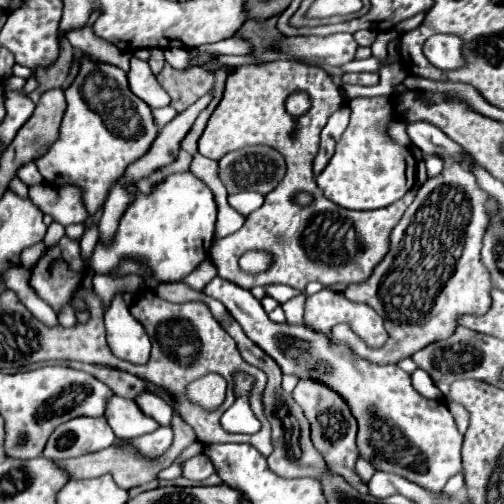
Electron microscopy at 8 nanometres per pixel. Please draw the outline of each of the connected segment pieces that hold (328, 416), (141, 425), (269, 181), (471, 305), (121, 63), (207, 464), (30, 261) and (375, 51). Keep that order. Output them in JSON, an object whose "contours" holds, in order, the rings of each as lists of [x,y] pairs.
{"contours":[[[[310,378],[300,380],[298,386],[294,388],[292,396],[302,406],[304,414],[310,420],[310,426],[312,426],[312,442],[314,442],[316,450],[324,456],[324,460],[330,464],[330,468],[334,468],[338,474],[342,474],[348,480],[348,484],[352,488],[356,488],[360,494],[368,494],[368,486],[360,480],[360,476],[354,470],[356,460],[360,456],[358,454],[358,448],[356,448],[358,422],[352,416],[346,400],[338,392],[334,392],[330,386],[326,386],[324,382],[310,380]]],[[[118,394],[106,400],[104,418],[114,430],[116,438],[122,438],[122,440],[130,440],[130,438],[136,438],[136,436],[142,436],[160,428],[160,424],[154,418],[144,416],[132,400],[122,398]]],[[[248,146],[228,152],[220,160],[220,178],[228,194],[254,190],[260,194],[272,192],[286,174],[284,156],[270,146]]],[[[444,162],[444,170],[420,186],[414,202],[394,226],[390,250],[376,264],[370,278],[350,284],[344,292],[348,300],[370,304],[380,312],[390,334],[386,344],[378,350],[368,348],[342,324],[332,328],[330,342],[346,344],[356,356],[372,364],[396,364],[428,344],[452,336],[462,316],[488,312],[492,282],[480,258],[482,240],[492,222],[486,200],[488,194],[460,162]]],[[[90,22],[80,26],[80,28],[72,28],[66,34],[66,40],[76,50],[80,50],[82,54],[88,54],[88,56],[92,56],[96,60],[104,60],[108,64],[116,64],[124,72],[128,70],[128,52],[122,52],[114,44],[110,44],[110,42],[102,40],[100,36],[96,36],[92,32],[92,28],[90,28]]],[[[202,452],[196,454],[196,456],[192,456],[192,458],[188,458],[186,462],[182,462],[182,476],[188,478],[188,480],[194,480],[194,482],[200,482],[200,480],[208,478],[214,472],[216,472],[214,464]]],[[[43,241],[26,248],[20,255],[21,263],[25,263],[25,267],[34,267],[34,264],[36,264],[42,254],[44,254],[45,250],[46,248]]],[[[395,30],[379,32],[375,42],[371,46],[372,55],[377,57],[382,62],[385,62],[388,56],[387,45],[390,41],[396,39],[397,36],[398,34]]]]}

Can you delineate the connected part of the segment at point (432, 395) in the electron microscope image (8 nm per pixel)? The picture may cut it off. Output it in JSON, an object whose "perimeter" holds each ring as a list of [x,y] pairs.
{"perimeter":[[[416,368],[416,370],[412,372],[412,384],[414,384],[414,388],[416,388],[424,398],[430,398],[430,400],[442,400],[442,394],[440,394],[440,390],[432,384],[428,372]]]}

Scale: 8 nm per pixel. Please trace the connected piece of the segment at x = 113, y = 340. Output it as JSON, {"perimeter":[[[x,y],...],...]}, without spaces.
{"perimeter":[[[116,294],[112,306],[104,316],[106,338],[112,352],[128,362],[144,364],[150,352],[150,340],[144,332],[144,326],[130,316],[128,306],[122,300],[122,294]]]}

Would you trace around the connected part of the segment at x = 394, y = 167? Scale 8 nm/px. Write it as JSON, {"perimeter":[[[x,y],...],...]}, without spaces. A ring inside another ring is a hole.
{"perimeter":[[[390,96],[376,98],[352,98],[348,100],[352,110],[350,124],[336,144],[336,152],[330,158],[322,174],[316,176],[318,188],[324,196],[348,210],[378,210],[400,200],[416,184],[416,158],[408,146],[400,146],[388,134],[394,120],[394,106]]]}

